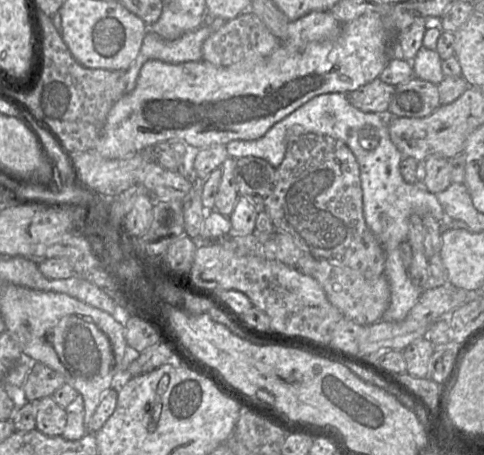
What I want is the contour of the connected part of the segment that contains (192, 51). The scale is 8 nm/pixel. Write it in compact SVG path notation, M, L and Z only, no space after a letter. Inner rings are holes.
M207 19L199 28L174 40L164 39L148 30L137 58L125 71L126 92L133 90L140 68L147 60L159 60L174 64L202 60L203 42L226 21L224 19Z

